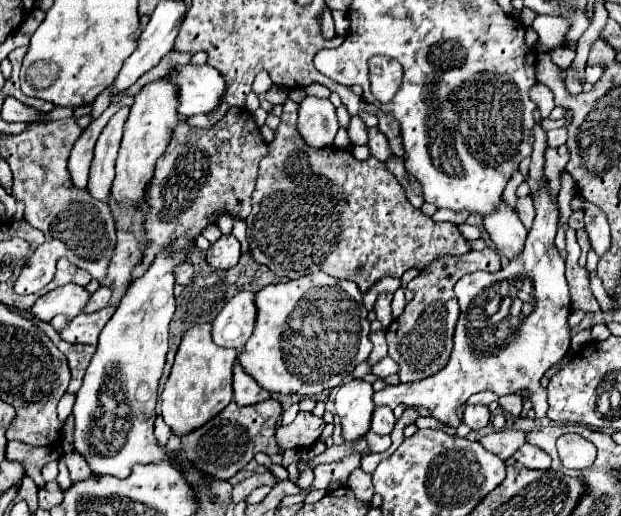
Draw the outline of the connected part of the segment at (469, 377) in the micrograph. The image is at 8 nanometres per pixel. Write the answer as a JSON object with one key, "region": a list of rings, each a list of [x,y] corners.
{"region":[[[548,185],[534,193],[532,199],[536,217],[520,255],[498,273],[478,271],[464,275],[456,283],[454,291],[460,303],[460,317],[448,365],[424,381],[384,387],[374,393],[376,407],[426,407],[434,419],[458,427],[456,409],[474,393],[494,391],[496,395],[508,395],[520,393],[522,387],[526,387],[532,391],[536,417],[546,417],[546,389],[540,385],[540,379],[570,349],[568,315],[572,309],[564,277],[564,259],[554,245],[558,209],[550,199]]]}

